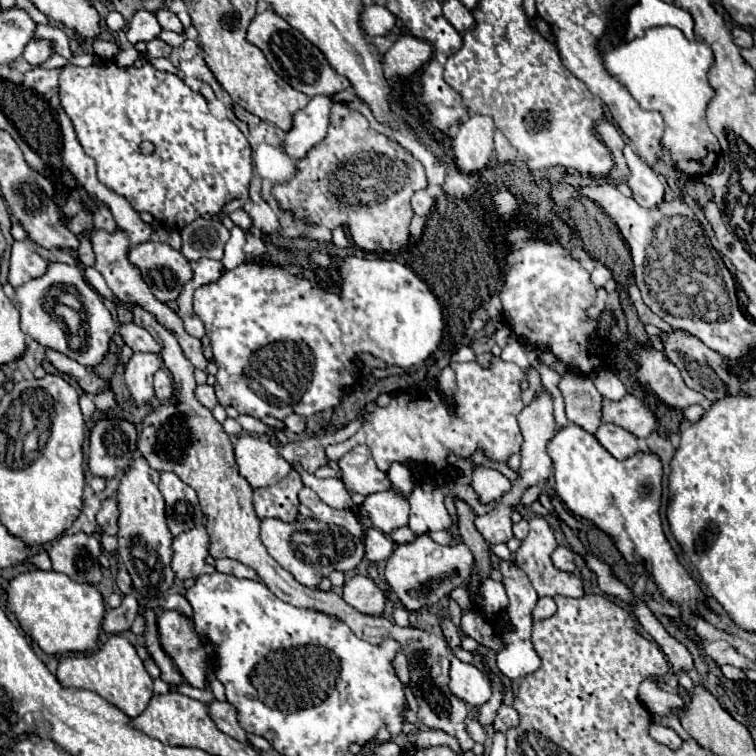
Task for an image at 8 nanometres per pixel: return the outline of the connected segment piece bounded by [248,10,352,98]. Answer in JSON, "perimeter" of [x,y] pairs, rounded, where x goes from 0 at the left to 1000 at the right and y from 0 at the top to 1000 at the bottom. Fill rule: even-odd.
{"perimeter":[[[352,13],[347,19],[339,19],[331,37],[328,37],[328,56],[347,66],[360,93],[381,108],[389,119],[402,122],[405,127],[442,127],[452,119],[463,119],[466,111],[458,101],[450,101],[429,77],[429,71],[405,53],[394,40],[389,40],[376,24],[362,19],[360,13]]]}

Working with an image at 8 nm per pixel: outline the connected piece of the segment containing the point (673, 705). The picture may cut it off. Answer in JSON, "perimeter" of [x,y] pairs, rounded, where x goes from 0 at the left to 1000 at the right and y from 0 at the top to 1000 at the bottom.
{"perimeter":[[[854,897],[847,905],[844,921],[847,921],[849,931],[868,947],[892,947],[894,939],[905,939],[902,923],[897,918],[884,918],[878,913],[873,913],[865,897]]]}

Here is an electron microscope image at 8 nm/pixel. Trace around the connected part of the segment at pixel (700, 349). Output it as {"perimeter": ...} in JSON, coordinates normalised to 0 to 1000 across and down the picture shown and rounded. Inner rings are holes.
{"perimeter":[[[881,437],[881,439],[873,439],[870,444],[873,444],[876,455],[878,455],[878,471],[902,492],[905,505],[913,513],[929,519],[942,532],[952,529],[952,526],[958,526],[963,521],[979,521],[979,516],[976,516],[979,503],[963,492],[963,481],[950,466],[942,466],[926,450],[921,450],[918,444],[902,439],[902,437]]]}

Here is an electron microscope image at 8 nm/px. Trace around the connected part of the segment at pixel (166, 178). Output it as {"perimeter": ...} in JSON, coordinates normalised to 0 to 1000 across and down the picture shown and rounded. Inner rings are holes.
{"perimeter":[[[151,82],[140,87],[85,87],[77,103],[77,124],[85,148],[93,153],[103,185],[116,206],[127,212],[130,238],[148,254],[164,259],[180,280],[198,280],[214,299],[241,304],[249,294],[267,283],[286,286],[299,267],[315,262],[328,265],[333,238],[333,198],[323,177],[304,161],[278,151],[267,124],[254,122],[235,101],[206,93],[198,82],[188,90],[156,90]],[[198,185],[204,201],[188,206],[183,190]]]}

